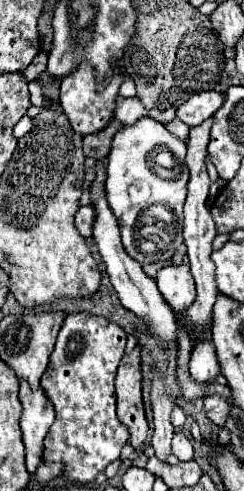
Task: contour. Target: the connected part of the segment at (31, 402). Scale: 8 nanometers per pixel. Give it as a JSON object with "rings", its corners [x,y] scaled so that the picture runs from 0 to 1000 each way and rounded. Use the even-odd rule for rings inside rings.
{"rings":[[[86,776],[78,788],[78,817],[94,825],[86,878],[94,878],[102,923],[111,923],[111,959],[135,967],[168,943],[176,894],[225,853],[225,837],[184,796],[168,788],[135,792],[102,776]]]}

